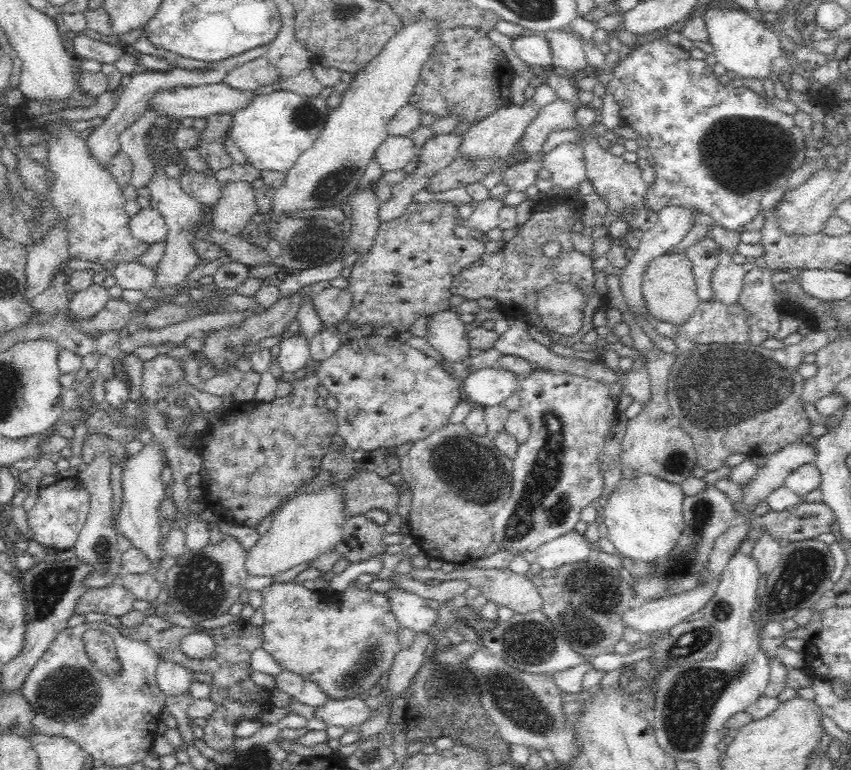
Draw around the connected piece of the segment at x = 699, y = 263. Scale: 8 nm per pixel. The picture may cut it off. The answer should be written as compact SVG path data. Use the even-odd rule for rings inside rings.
M708 236L685 250L686 256L693 262L697 295L701 301L706 302L713 297L711 276L712 270L718 264L721 247L722 240Z

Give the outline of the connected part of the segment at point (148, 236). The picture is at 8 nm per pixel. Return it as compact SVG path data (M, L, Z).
M144 208L129 221L130 235L134 239L146 243L162 242L167 235L167 227L160 212L156 208Z

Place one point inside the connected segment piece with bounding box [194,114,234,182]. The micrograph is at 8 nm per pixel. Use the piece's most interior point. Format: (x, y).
(212, 152)

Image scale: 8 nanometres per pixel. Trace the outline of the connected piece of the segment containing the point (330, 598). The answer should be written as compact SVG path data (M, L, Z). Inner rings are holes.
M275 583L261 591L264 609L263 648L284 667L284 671L297 672L300 676L318 683L318 687L329 700L341 700L358 697L363 691L369 691L381 683L394 659L400 651L398 630L400 624L392 613L392 603L387 594L367 591L363 587L356 590L347 588L341 594L313 592L302 583Z

